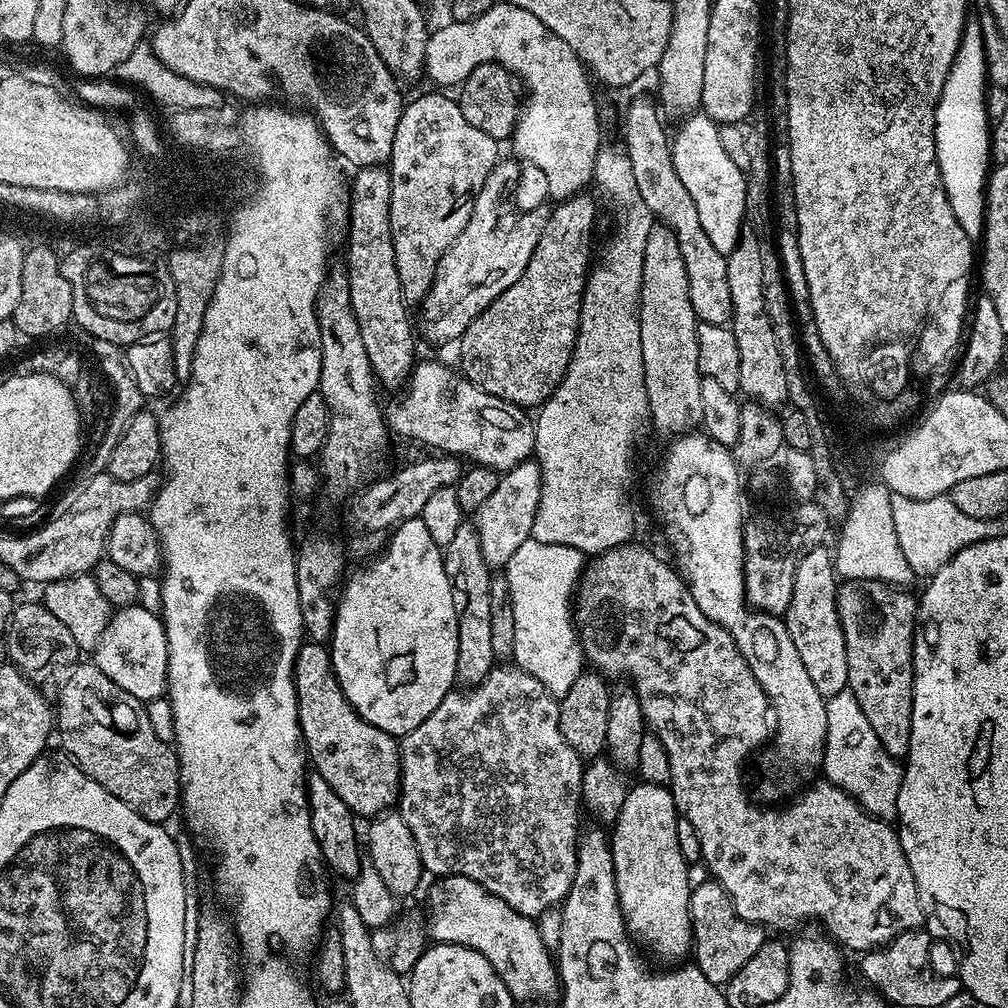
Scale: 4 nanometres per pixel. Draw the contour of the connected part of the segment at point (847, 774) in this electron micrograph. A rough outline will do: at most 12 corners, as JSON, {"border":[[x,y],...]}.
{"border":[[850,691],[826,700],[822,772],[896,819],[901,765]]}

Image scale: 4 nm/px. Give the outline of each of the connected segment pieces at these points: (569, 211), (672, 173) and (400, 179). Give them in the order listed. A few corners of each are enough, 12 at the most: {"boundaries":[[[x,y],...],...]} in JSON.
{"boundaries":[[[559,201],[522,278],[458,341],[525,410],[572,360],[595,202]],[[640,96],[622,146],[638,194],[678,238],[697,321],[732,318],[727,259],[674,170],[661,109]],[[440,92],[394,130],[390,230],[431,273],[501,145]]]}

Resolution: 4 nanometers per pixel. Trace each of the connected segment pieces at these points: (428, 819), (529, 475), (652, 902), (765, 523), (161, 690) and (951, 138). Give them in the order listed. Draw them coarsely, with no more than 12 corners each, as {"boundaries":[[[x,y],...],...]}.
{"boundaries":[[[515,663],[399,741],[425,873],[539,918],[585,761]],[[535,459],[503,473],[474,514],[489,569],[533,535],[542,498]],[[663,784],[629,787],[610,832],[628,931],[692,952],[692,887]],[[815,502],[744,522],[744,597],[783,617],[798,562],[825,543]],[[117,607],[95,646],[100,675],[133,700],[168,687],[163,619]],[[979,19],[936,107],[936,161],[966,238],[984,234],[990,113]]]}

